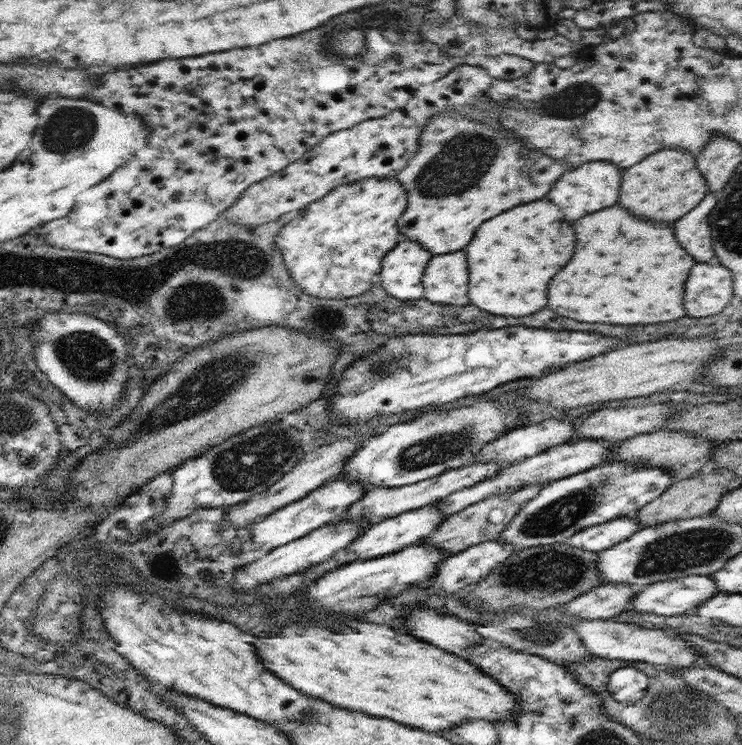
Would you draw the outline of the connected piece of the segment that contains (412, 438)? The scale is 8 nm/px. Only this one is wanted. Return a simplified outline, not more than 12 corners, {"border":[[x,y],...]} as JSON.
{"border":[[510,402],[427,413],[363,442],[343,474],[396,488],[474,462],[522,424]]}

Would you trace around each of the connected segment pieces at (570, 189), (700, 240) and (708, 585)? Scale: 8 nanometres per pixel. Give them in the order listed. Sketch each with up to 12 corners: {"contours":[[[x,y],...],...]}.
{"contours":[[[586,162],[548,198],[572,224],[614,206],[618,166]],[[706,194],[674,224],[678,242],[698,262],[714,258]],[[711,575],[648,585],[627,609],[658,616],[692,613],[718,594]]]}

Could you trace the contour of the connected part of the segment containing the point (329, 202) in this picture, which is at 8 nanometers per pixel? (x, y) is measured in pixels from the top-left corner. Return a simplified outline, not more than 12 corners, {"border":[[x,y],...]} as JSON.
{"border":[[396,176],[333,188],[276,235],[310,296],[366,292],[398,242]]}

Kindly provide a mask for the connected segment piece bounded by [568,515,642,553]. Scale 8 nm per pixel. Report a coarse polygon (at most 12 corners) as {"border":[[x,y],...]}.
{"border":[[638,516],[616,518],[573,534],[569,545],[592,552],[641,529]]}

